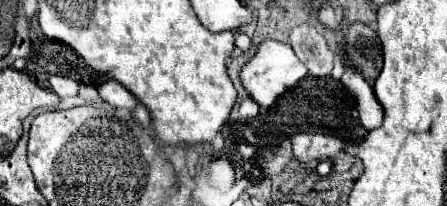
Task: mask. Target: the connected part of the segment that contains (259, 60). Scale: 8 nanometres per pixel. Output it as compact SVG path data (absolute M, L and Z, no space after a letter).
M262 41L258 47L258 53L246 63L246 67L240 73L240 79L246 87L246 91L252 95L252 99L262 105L270 107L284 91L288 91L292 85L296 85L300 79L304 79L308 73L306 65L296 57L294 49L280 41Z

